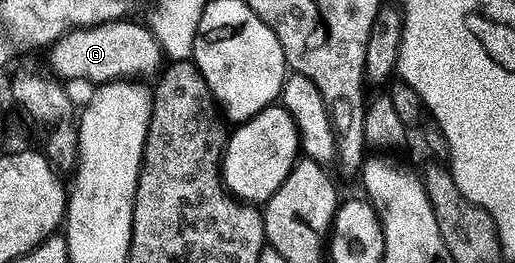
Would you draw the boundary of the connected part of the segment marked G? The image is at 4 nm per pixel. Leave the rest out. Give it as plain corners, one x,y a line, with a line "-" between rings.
131,18
114,20
96,28
79,28
67,33
50,49
50,71
60,81
88,80
91,86
113,84
116,80
139,82
154,79
164,67
164,52
151,29
133,21

